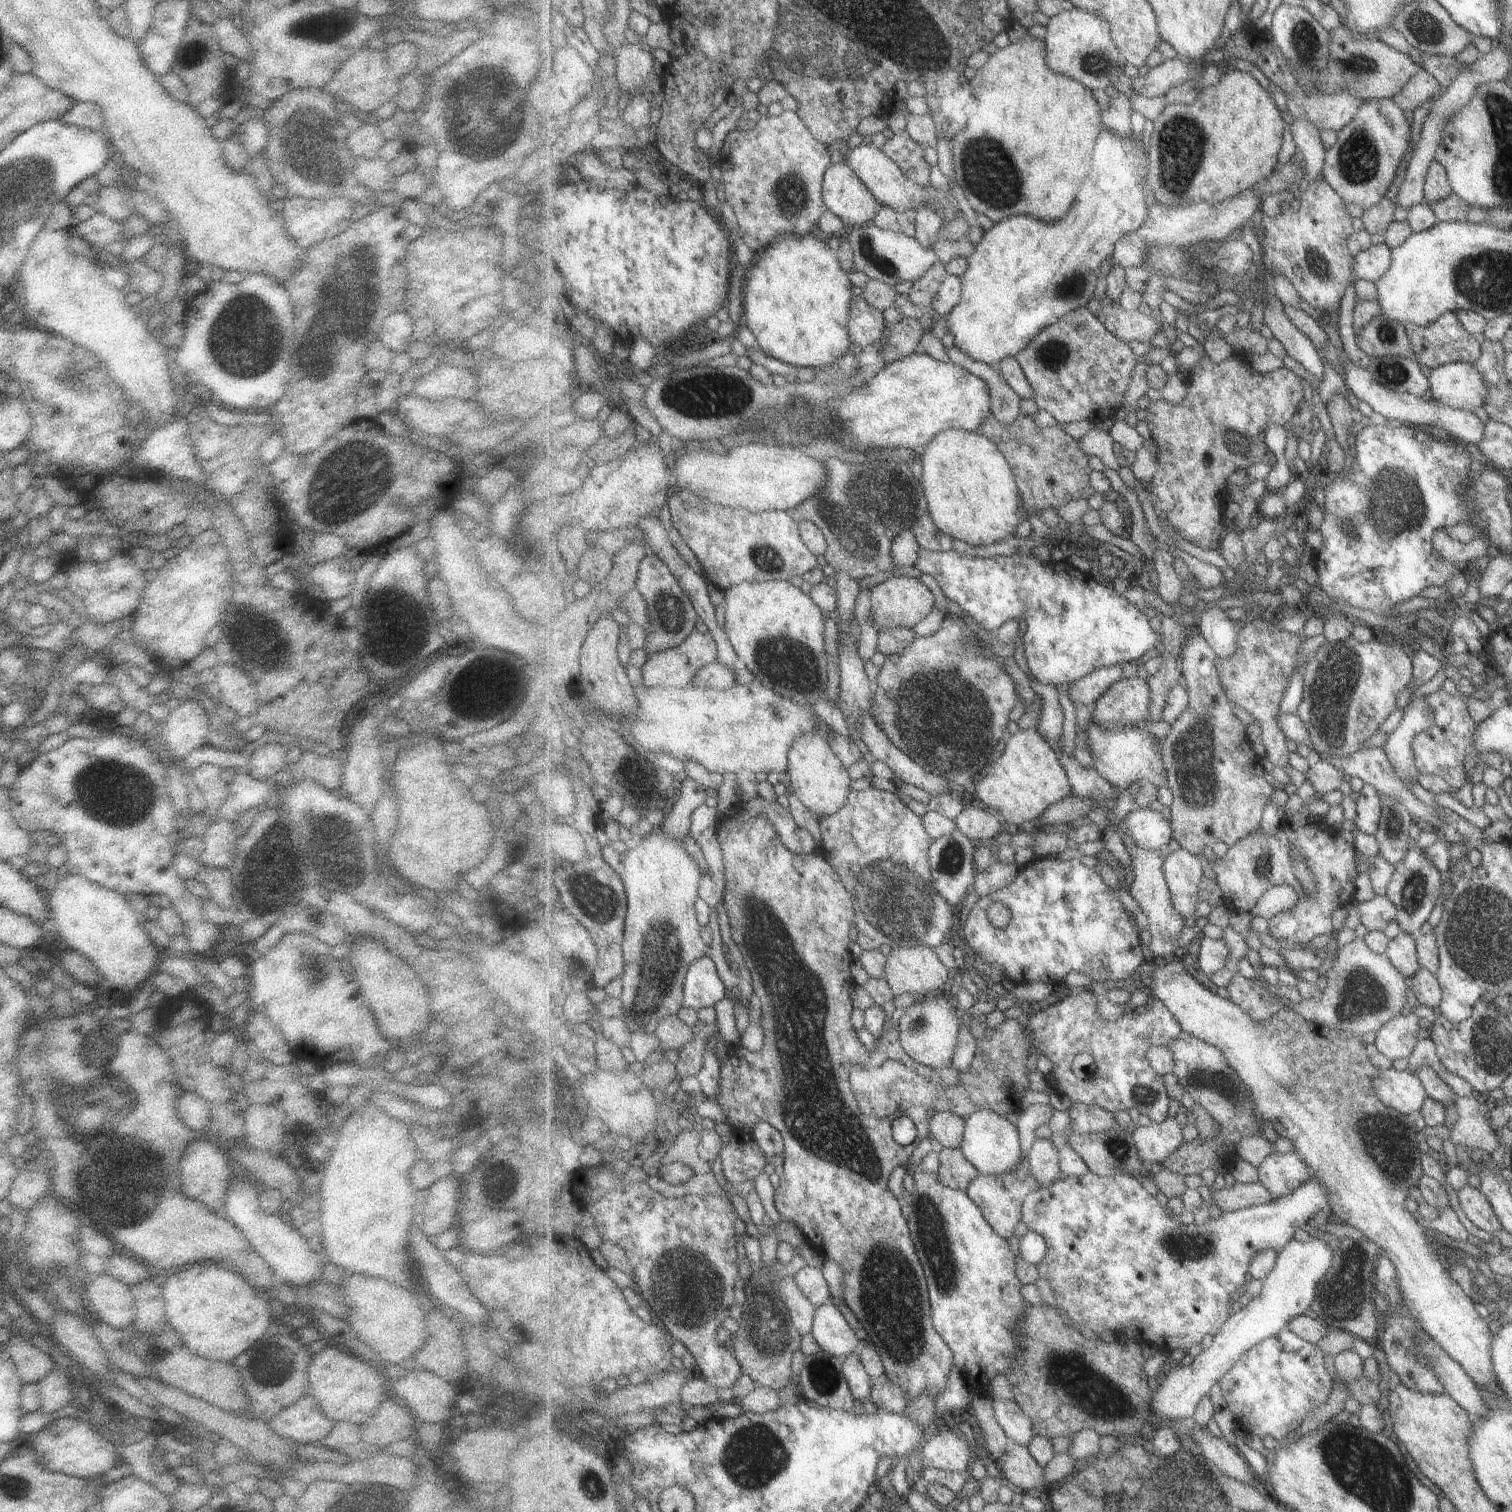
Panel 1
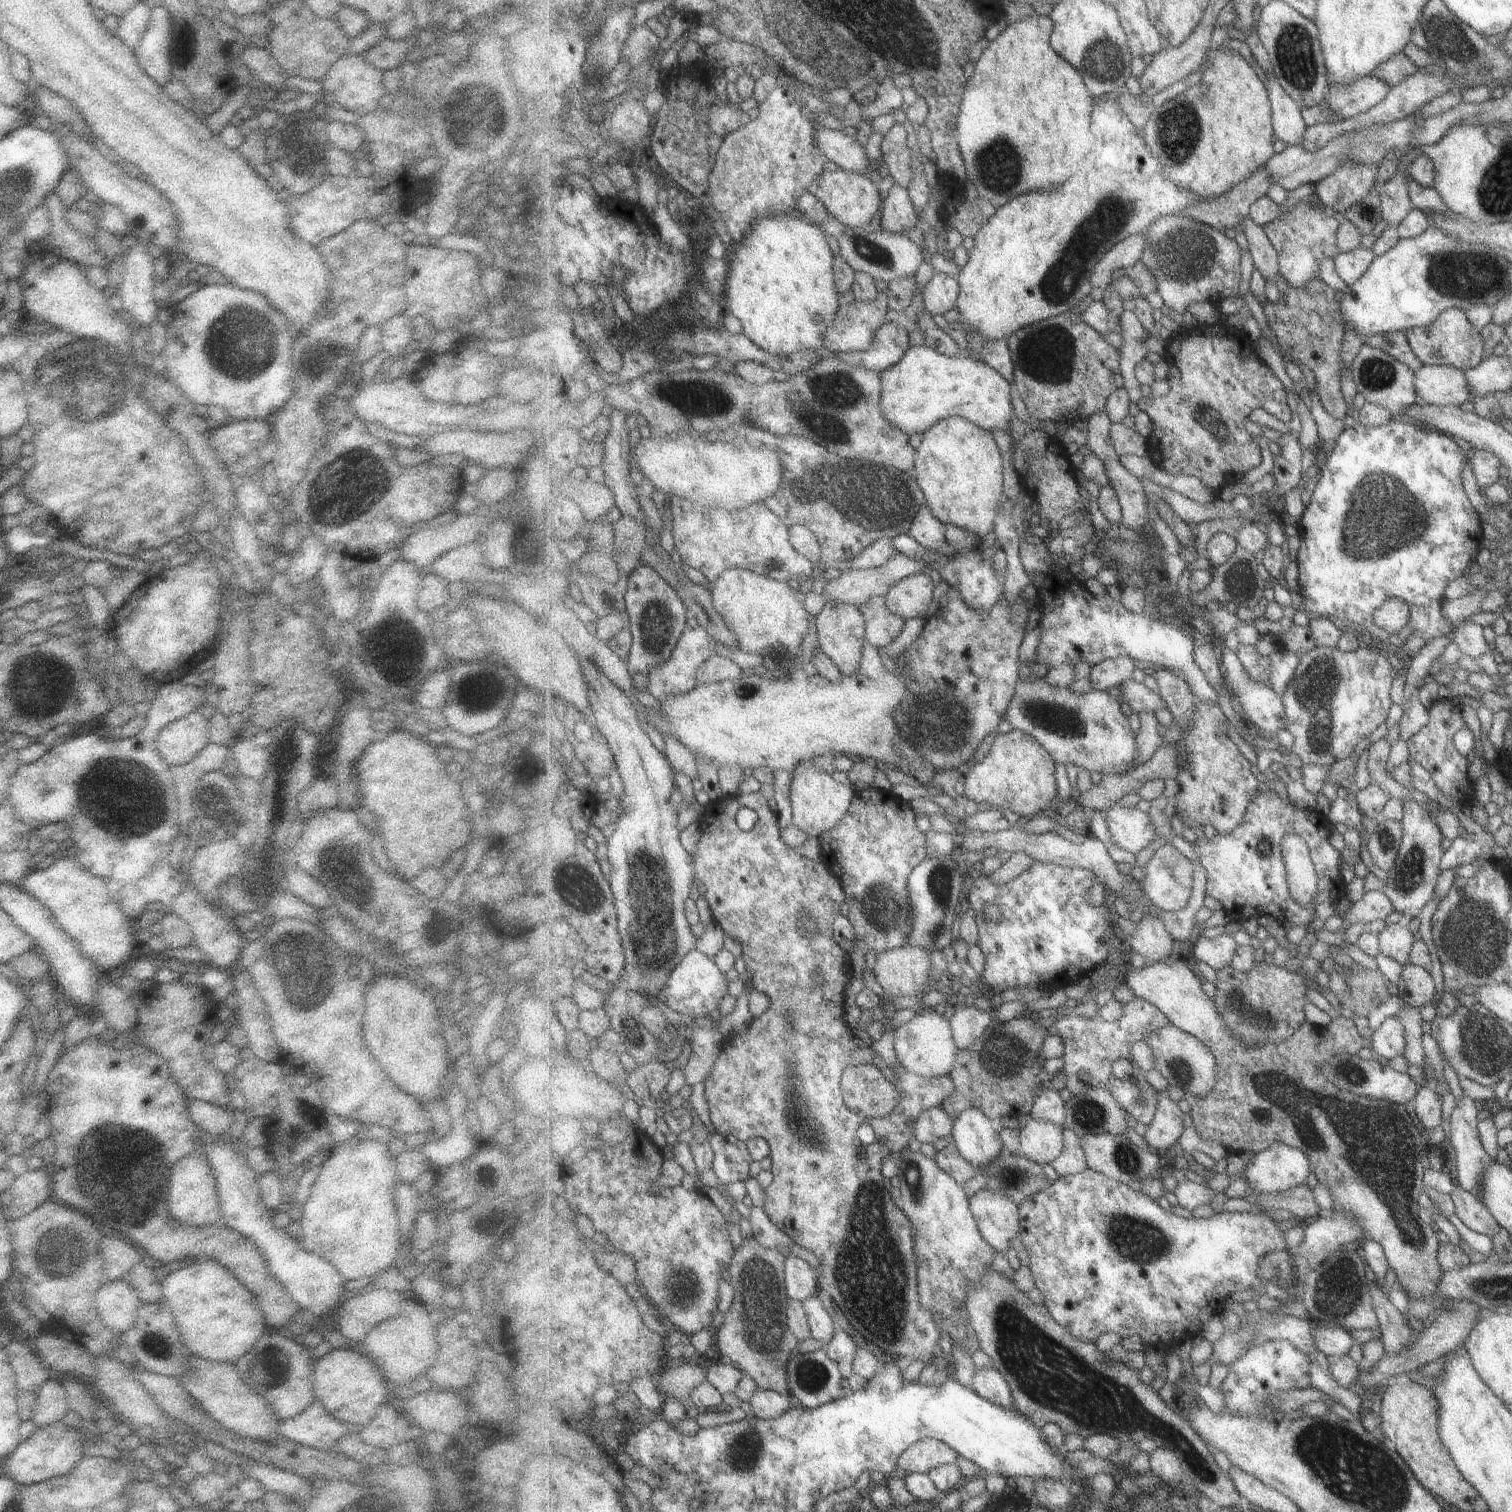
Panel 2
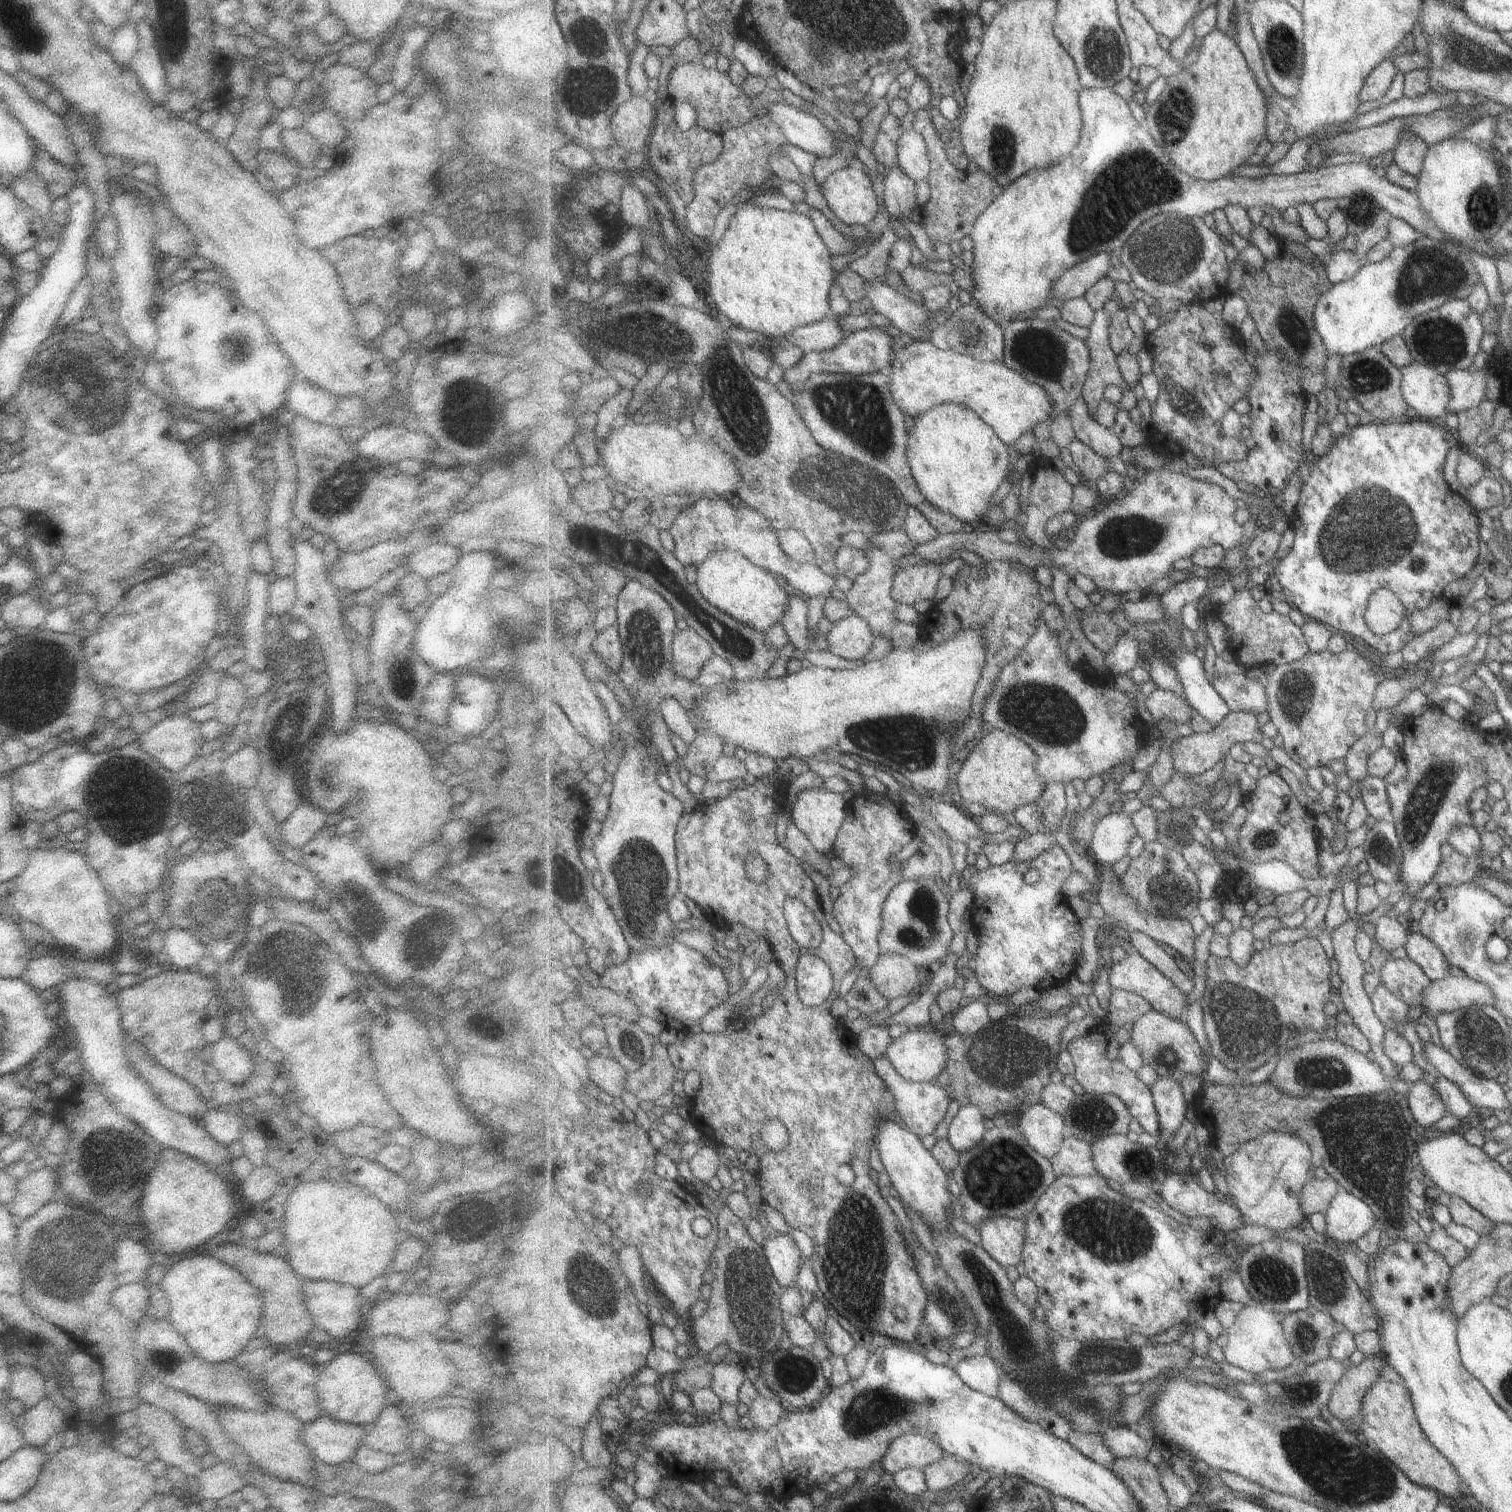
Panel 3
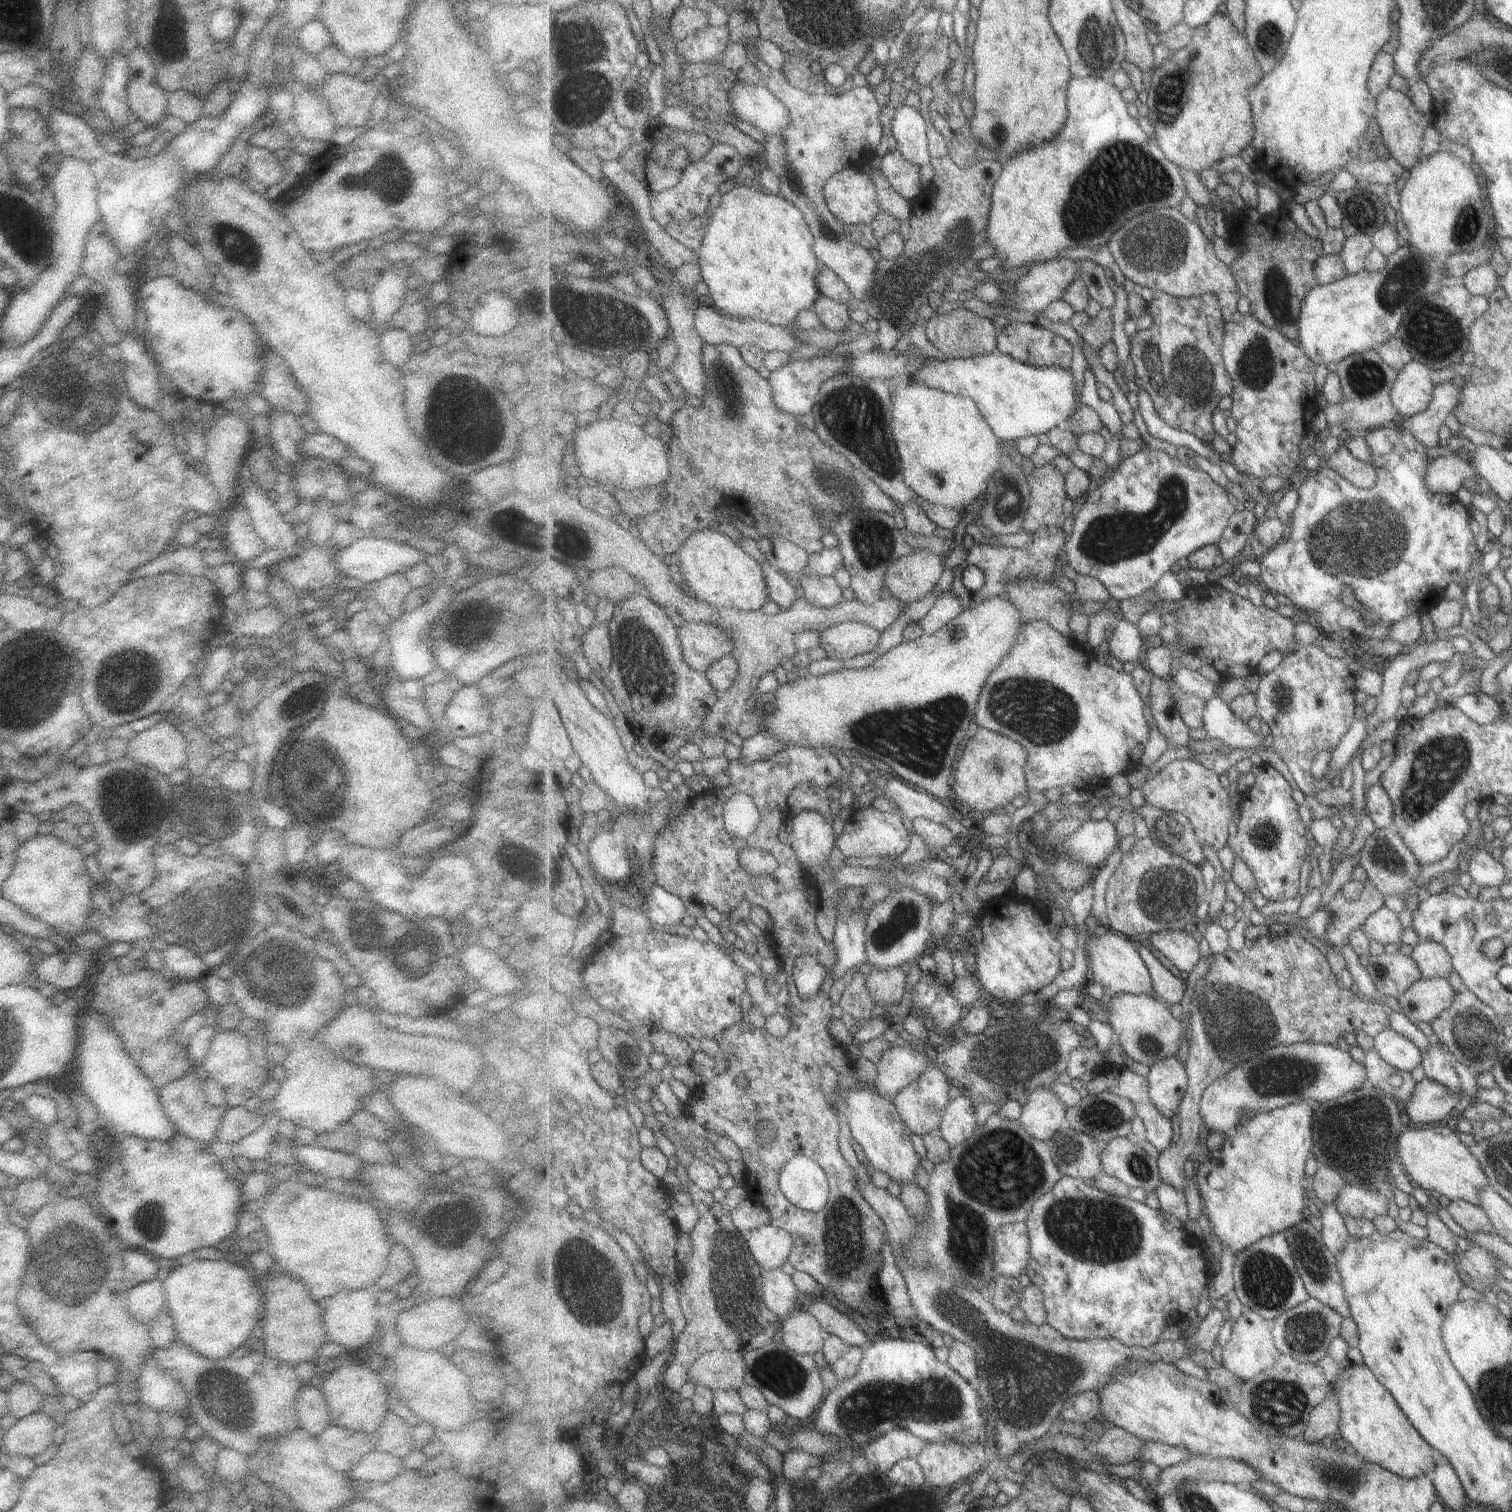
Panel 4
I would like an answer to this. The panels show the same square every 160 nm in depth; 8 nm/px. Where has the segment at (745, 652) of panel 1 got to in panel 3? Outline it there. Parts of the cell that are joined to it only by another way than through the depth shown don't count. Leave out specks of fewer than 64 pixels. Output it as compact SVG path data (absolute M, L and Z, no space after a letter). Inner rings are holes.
M732 550L717 551L695 567L696 585L714 607L760 633L771 630L777 622L781 624L789 604L790 589L788 586L779 586L771 571L753 564L740 552Z

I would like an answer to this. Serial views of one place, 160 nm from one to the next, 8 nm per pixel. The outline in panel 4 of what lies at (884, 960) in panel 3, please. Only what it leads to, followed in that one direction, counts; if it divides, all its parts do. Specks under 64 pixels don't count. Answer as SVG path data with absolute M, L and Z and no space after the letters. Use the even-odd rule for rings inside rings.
M907 967L867 970L867 988L873 1000L880 1005L899 1003L907 992Z

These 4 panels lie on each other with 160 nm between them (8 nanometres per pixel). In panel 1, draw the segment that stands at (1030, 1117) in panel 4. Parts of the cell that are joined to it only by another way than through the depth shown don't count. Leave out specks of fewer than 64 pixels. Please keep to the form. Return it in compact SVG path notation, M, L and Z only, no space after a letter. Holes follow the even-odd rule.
M1036 1138L1028 1151L1031 1174L1039 1180L1039 1186L1053 1186L1061 1176L1059 1148L1053 1140Z

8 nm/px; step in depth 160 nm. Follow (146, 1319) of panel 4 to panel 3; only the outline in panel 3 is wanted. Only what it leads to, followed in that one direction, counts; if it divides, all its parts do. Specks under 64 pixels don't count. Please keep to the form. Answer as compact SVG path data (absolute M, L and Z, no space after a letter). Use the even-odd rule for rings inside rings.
M139 1281L117 1286L110 1299L113 1308L116 1308L121 1316L139 1322L146 1314L149 1295L145 1285Z

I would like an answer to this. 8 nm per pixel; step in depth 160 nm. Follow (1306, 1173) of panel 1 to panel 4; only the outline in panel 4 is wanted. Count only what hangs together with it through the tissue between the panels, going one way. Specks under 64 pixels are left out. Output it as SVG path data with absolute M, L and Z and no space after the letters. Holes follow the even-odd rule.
M1301 1101L1283 1107L1282 1109L1273 1109L1269 1112L1257 1113L1254 1117L1250 1117L1245 1123L1241 1123L1234 1131L1229 1133L1225 1144L1221 1149L1210 1153L1206 1161L1198 1165L1198 1171L1194 1177L1197 1188L1199 1189L1199 1196L1201 1196L1201 1207L1203 1214L1209 1218L1211 1230L1215 1236L1220 1240L1221 1246L1224 1248L1232 1248L1236 1254L1244 1251L1245 1248L1250 1247L1253 1243L1261 1240L1269 1235L1276 1235L1295 1227L1297 1223L1303 1220L1303 1210L1305 1210L1305 1191L1307 1186L1303 1186L1303 1180L1306 1180L1306 1164L1311 1156L1315 1141L1313 1138L1313 1125L1315 1120L1317 1106L1309 1104L1307 1101Z

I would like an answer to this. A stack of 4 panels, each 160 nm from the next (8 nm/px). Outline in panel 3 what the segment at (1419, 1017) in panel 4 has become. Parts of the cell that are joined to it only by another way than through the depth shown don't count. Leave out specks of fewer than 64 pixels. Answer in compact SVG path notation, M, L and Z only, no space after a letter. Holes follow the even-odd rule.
M1453 977L1435 979L1425 990L1421 1009L1427 1009L1436 1016L1443 1011L1452 1011L1471 1006L1493 1005L1492 990L1479 981L1469 977Z

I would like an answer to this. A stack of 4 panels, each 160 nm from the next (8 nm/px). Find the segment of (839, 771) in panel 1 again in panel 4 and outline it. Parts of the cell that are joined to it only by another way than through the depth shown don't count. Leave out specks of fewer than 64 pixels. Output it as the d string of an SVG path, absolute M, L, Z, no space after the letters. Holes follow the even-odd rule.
M804 810L790 818L793 832L789 834L787 842L794 848L798 861L806 870L807 874L814 883L814 877L811 876L810 868L824 867L829 858L829 854L835 848L835 828L831 822L827 822L827 818L819 813L818 810Z

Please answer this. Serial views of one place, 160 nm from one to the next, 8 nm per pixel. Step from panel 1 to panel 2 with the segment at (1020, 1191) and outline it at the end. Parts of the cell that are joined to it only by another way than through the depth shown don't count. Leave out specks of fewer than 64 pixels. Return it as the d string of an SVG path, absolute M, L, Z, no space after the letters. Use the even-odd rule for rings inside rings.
M991 1191L977 1192L970 1197L970 1204L985 1240L996 1251L1006 1253L1011 1240L1021 1232L1020 1204L1006 1193Z

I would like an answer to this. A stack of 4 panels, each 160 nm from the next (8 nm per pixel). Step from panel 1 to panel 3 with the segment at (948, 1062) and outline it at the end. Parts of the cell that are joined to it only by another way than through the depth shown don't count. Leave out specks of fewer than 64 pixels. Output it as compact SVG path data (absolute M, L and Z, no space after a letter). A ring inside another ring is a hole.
M934 1024L909 1029L903 1036L896 1038L887 1048L885 1056L887 1056L891 1065L897 1069L901 1076L907 1080L915 1082L937 1080L938 1074L947 1066L949 1058L949 1048L945 1038L948 1031Z

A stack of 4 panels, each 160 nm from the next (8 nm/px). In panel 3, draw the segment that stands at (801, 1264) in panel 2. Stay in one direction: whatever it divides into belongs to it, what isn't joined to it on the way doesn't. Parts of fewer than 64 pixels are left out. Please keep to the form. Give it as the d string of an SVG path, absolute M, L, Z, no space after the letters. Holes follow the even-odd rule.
M766 1232L765 1234L766 1239L762 1245L773 1274L784 1290L795 1286L801 1268L799 1246L795 1244L790 1233L776 1238L769 1238Z

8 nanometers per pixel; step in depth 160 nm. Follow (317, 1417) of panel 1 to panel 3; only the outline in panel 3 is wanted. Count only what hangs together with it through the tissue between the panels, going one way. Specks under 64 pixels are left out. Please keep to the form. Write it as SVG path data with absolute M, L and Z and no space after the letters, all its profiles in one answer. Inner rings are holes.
M319 1416L317 1420L313 1420L311 1424L303 1425L303 1444L307 1444L307 1448L313 1452L313 1456L317 1460L323 1460L327 1464L341 1464L345 1460L351 1460L355 1448L363 1442L363 1436L369 1432L367 1426L353 1426L347 1422L337 1422L329 1416Z

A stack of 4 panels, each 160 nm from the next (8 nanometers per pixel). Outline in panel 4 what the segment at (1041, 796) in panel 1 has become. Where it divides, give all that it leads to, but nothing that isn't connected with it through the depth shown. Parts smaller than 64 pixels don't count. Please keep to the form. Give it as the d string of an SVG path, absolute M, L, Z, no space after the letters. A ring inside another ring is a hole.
M979 728L963 745L961 759L955 764L952 784L954 799L961 802L968 811L973 809L979 811L981 816L997 810L1012 810L1014 808L1013 800L1017 796L1025 796L1028 792L1028 780L1025 772L1028 763L1028 749L1004 734L984 728Z

